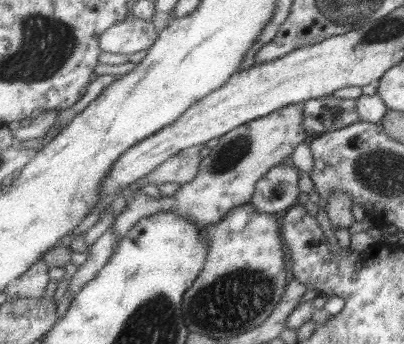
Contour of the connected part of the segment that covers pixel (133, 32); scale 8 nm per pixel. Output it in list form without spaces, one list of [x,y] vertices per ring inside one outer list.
[[[136,17],[124,18],[104,30],[98,37],[101,52],[130,55],[134,52],[146,51],[156,40],[158,30],[150,24],[149,20]]]

